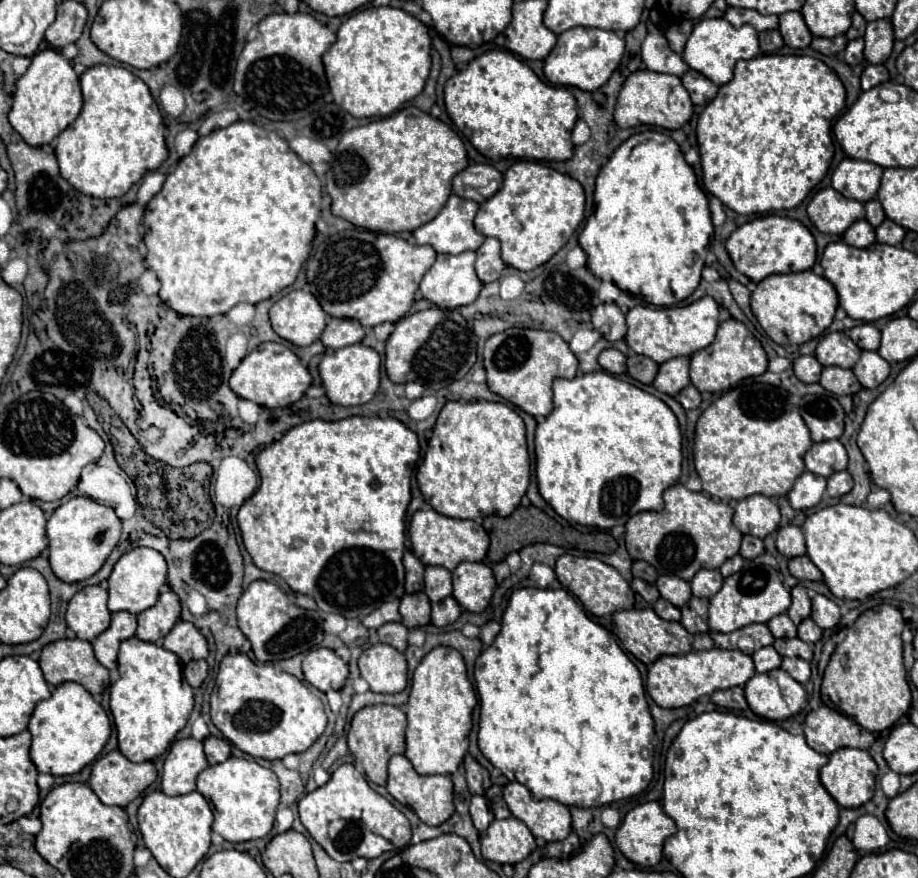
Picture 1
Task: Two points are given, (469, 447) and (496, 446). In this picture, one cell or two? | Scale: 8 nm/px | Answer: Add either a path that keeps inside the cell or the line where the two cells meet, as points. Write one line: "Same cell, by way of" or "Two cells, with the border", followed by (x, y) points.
Same cell, by way of (492, 442)

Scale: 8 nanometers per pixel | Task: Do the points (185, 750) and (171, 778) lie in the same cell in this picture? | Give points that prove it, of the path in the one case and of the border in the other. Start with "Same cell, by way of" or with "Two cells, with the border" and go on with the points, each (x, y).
Same cell, by way of (180, 755), (170, 769)

